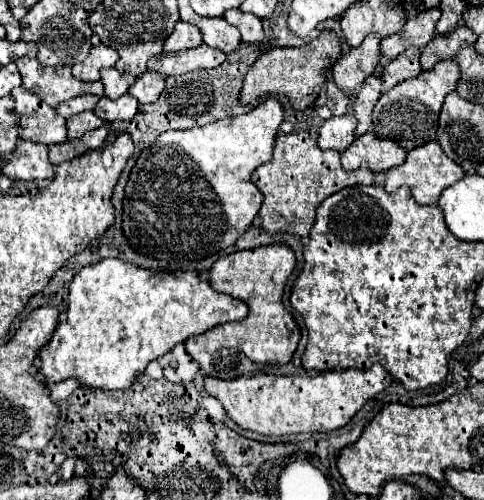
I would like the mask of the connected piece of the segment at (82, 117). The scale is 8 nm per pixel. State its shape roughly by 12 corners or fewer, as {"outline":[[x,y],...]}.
{"outline":[[80,112],[66,122],[70,140],[100,128],[94,112]]}

